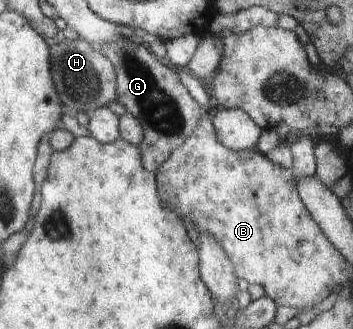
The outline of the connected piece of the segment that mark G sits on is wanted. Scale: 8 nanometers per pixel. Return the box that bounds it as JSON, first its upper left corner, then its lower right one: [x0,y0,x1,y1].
[96,37,205,173]

